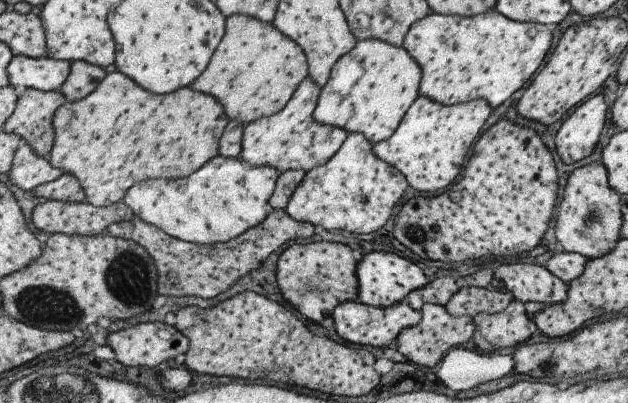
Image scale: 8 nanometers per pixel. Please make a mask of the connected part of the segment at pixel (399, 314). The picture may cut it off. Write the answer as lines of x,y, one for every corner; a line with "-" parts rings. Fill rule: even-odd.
405,301
385,309
364,305
360,302
341,303
333,311
334,328
341,339
357,346
371,345
371,347
392,347
397,335
421,322
420,311
414,311

